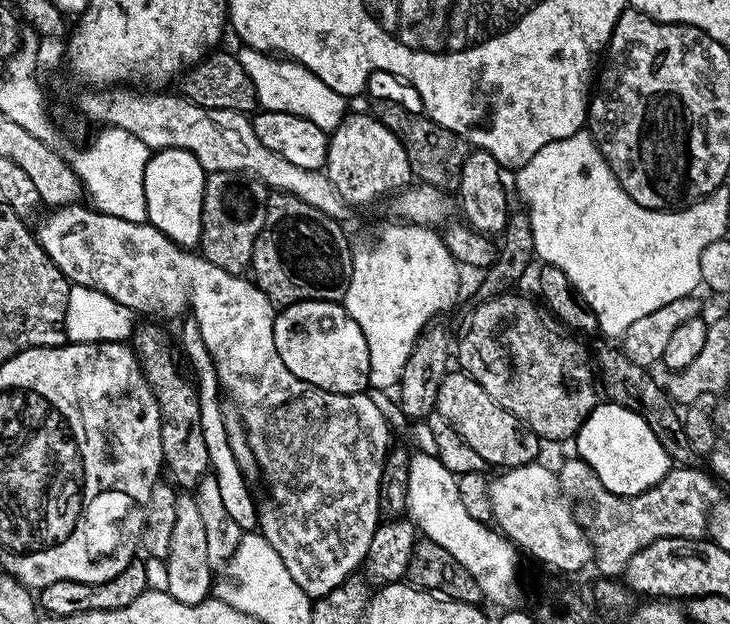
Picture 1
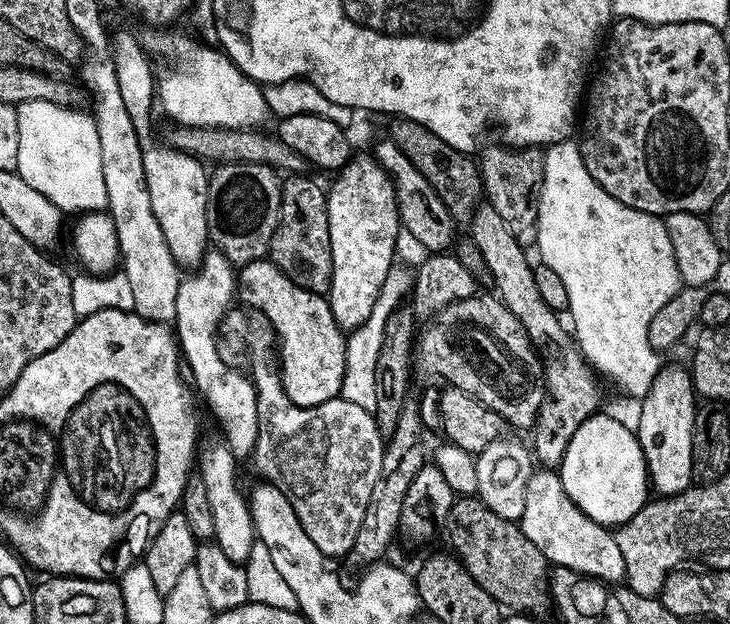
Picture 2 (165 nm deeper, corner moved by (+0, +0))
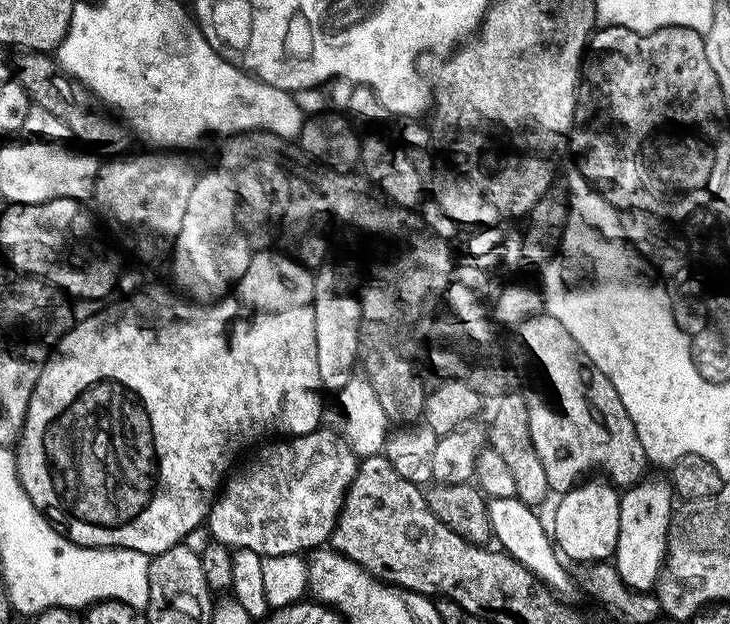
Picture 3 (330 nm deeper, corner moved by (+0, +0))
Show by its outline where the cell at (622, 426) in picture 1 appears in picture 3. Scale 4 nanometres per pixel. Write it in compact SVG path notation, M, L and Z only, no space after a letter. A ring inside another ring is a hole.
M604 478L585 479L575 488L563 493L557 499L560 501L556 504L552 524L550 520L550 532L557 549L569 561L577 560L581 566L611 561L616 555L618 546L620 498L621 493Z

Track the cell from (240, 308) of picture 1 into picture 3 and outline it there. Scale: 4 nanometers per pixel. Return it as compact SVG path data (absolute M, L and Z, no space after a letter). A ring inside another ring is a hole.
M321 426L305 436L280 438L275 441L277 444L265 443L265 448L237 476L229 475L208 511L206 528L212 531L211 539L233 550L249 548L262 557L295 556L301 551L300 545L308 543L309 547L316 548L331 541L344 497L356 477L358 457L348 447L347 440L335 431L327 432L326 428Z

